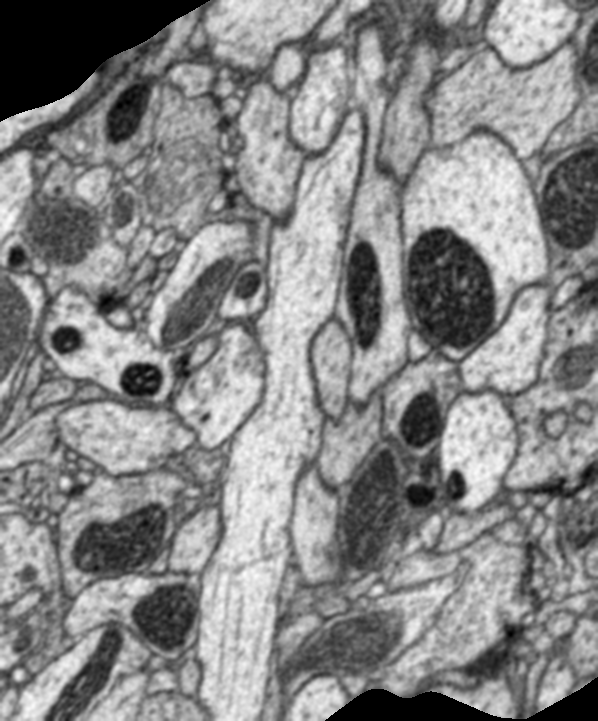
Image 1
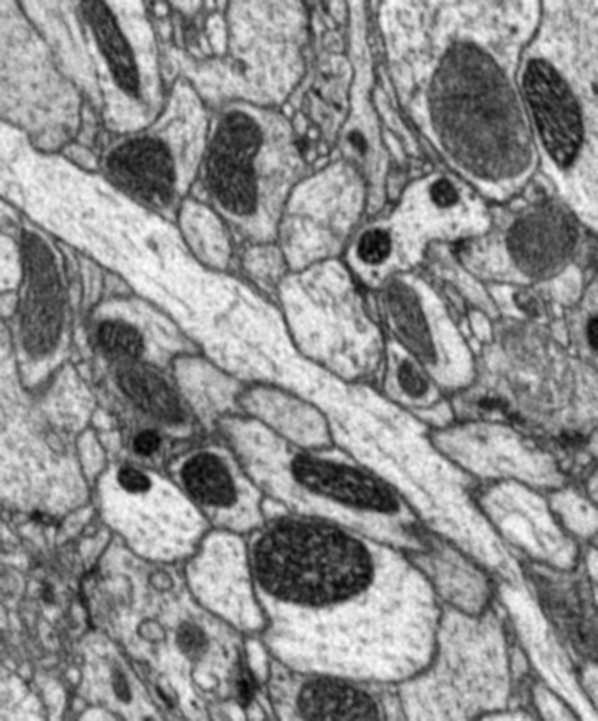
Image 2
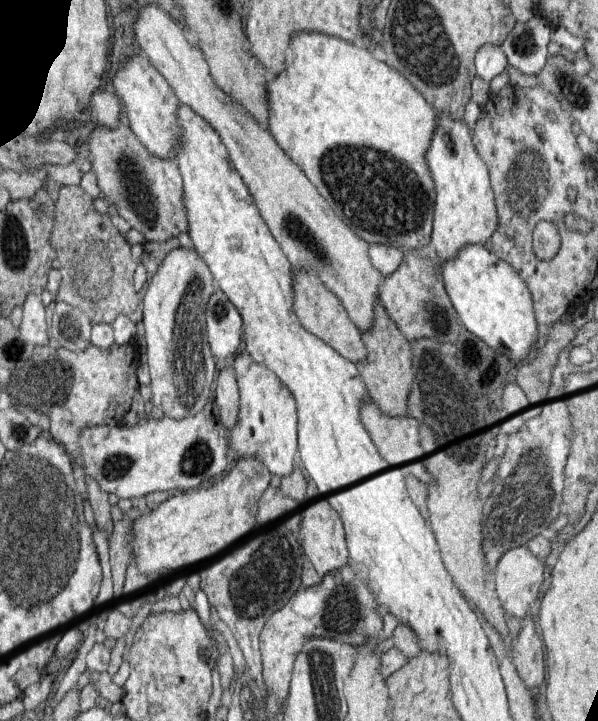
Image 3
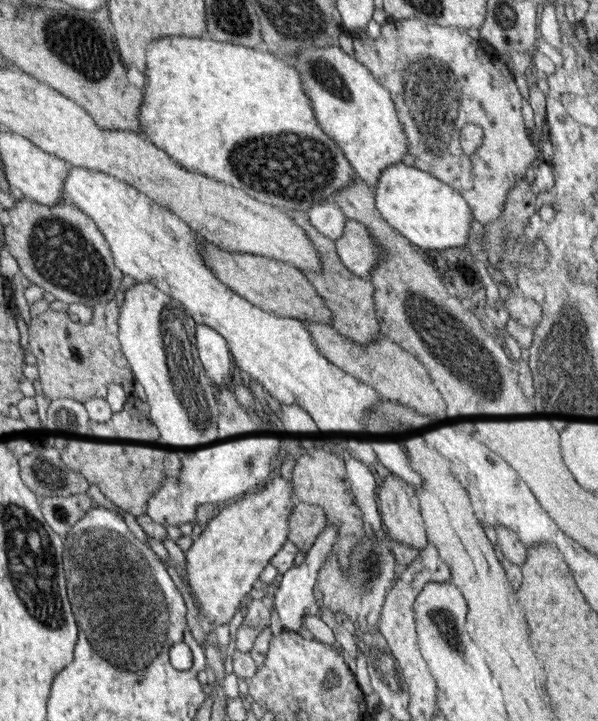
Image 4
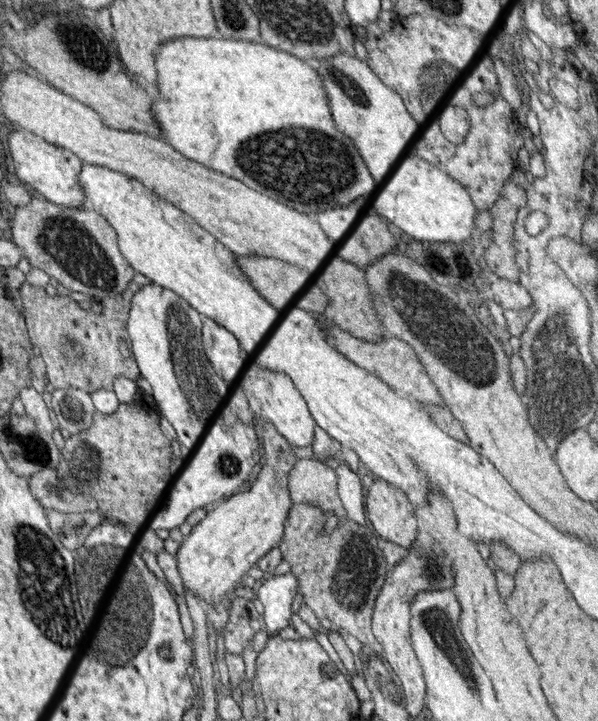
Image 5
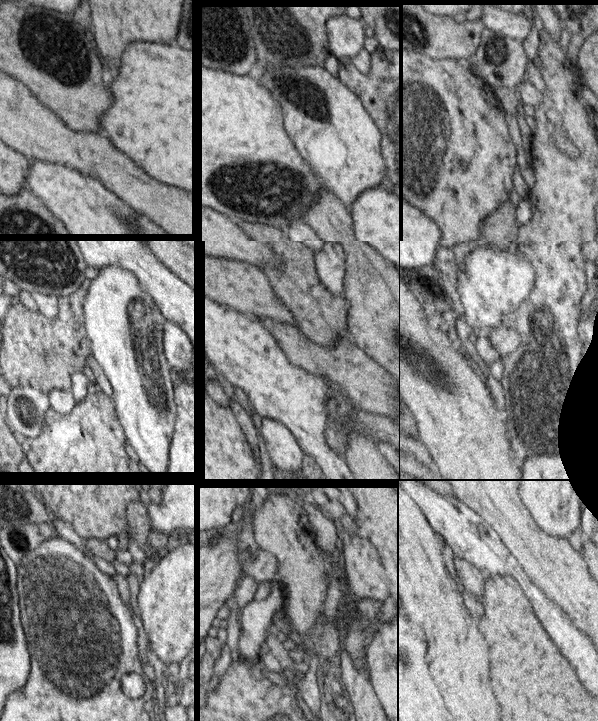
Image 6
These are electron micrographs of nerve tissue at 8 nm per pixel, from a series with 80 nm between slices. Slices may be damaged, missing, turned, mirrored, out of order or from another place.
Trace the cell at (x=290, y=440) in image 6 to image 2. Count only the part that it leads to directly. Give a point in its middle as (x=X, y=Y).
(x=322, y=305)

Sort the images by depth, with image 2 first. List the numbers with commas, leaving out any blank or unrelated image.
2, 1, 3, 5, 4, 6

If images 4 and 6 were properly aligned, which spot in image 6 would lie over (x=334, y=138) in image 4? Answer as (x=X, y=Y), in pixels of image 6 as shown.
(x=316, y=162)

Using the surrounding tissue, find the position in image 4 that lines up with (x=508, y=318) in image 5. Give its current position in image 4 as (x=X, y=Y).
(x=514, y=331)

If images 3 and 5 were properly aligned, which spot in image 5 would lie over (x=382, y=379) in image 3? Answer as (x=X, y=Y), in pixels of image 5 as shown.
(x=361, y=319)

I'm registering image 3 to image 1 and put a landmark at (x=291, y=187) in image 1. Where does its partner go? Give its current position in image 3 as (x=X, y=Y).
(x=189, y=205)

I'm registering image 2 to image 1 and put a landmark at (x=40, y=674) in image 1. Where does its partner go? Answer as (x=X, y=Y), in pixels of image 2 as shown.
(x=148, y=26)

